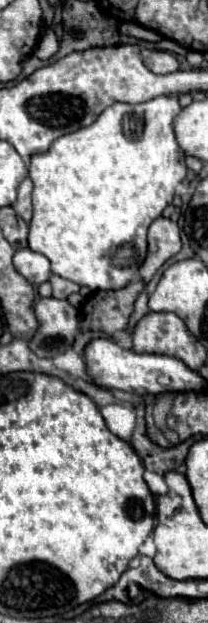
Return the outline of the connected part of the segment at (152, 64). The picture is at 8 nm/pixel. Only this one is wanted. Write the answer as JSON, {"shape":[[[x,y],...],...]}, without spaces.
{"shape":[[[142,50],[142,60],[154,74],[170,74],[178,70],[178,60],[168,51]]]}

